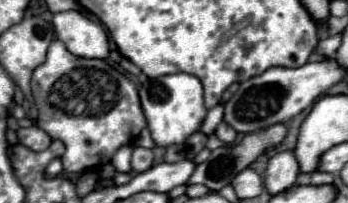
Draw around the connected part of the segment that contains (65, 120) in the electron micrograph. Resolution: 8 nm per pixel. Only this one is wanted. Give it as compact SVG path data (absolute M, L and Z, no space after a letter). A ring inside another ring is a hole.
M60 40L50 44L46 62L34 70L32 96L40 112L38 126L66 146L62 156L66 172L84 172L108 164L114 152L130 144L146 126L136 86L104 60L74 56Z

